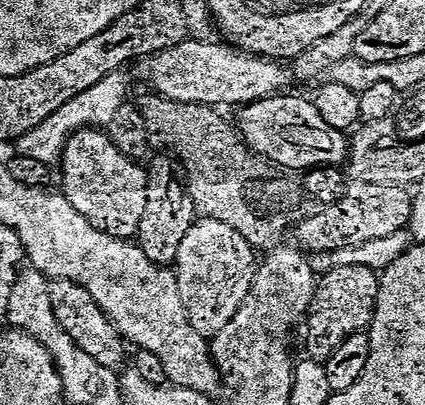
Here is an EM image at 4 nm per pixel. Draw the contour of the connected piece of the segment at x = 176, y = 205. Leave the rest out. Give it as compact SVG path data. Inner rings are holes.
M160 152L151 159L151 162L152 166L147 167L146 216L142 216L138 245L156 266L168 268L175 263L178 248L182 248L182 240L186 240L186 232L190 232L190 228L198 221L198 215L194 204L186 196L186 186L182 181L177 159L167 153ZM176 166L178 171L176 171Z

